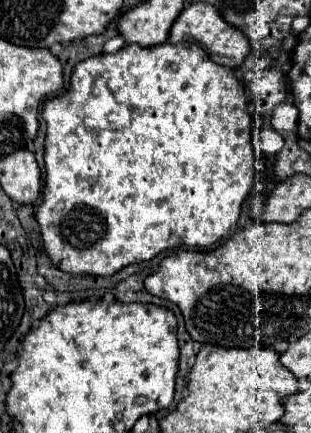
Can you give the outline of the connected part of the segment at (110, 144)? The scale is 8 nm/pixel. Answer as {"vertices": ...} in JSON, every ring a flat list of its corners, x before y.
{"vertices":[[136,43,126,45,118,53,102,53,94,55,76,65,70,89,64,95,52,97,44,101,42,117,46,121,46,141,44,141,44,161,46,161,46,187,44,187,44,201,36,211,38,225,42,225,42,239,44,249,50,255,52,263,62,271,76,273,76,275,112,275,130,263,150,261,160,251,188,245,188,247,204,247,210,249,218,241,228,239,236,223,240,219,242,205,246,197,252,193,257,185,257,192,264,190,266,160,258,157,254,149,254,121,248,111,248,95,246,87,238,81,230,67,222,67,214,63,208,53,198,43,160,43,154,47,140,47]]}

